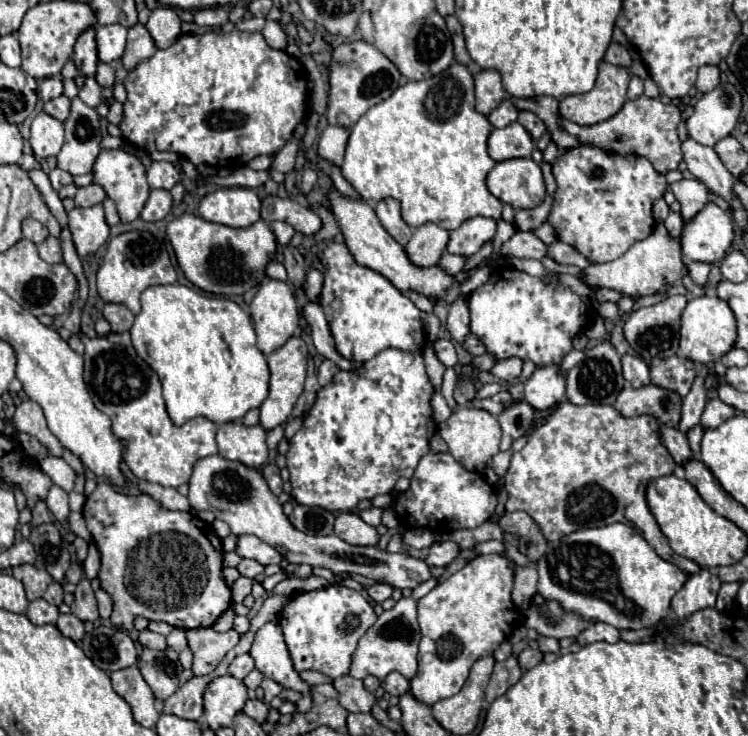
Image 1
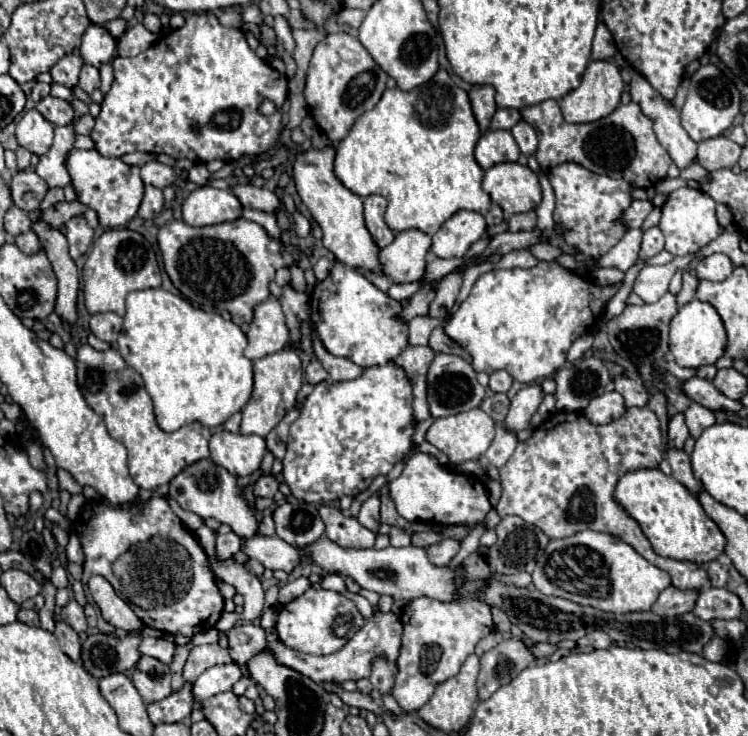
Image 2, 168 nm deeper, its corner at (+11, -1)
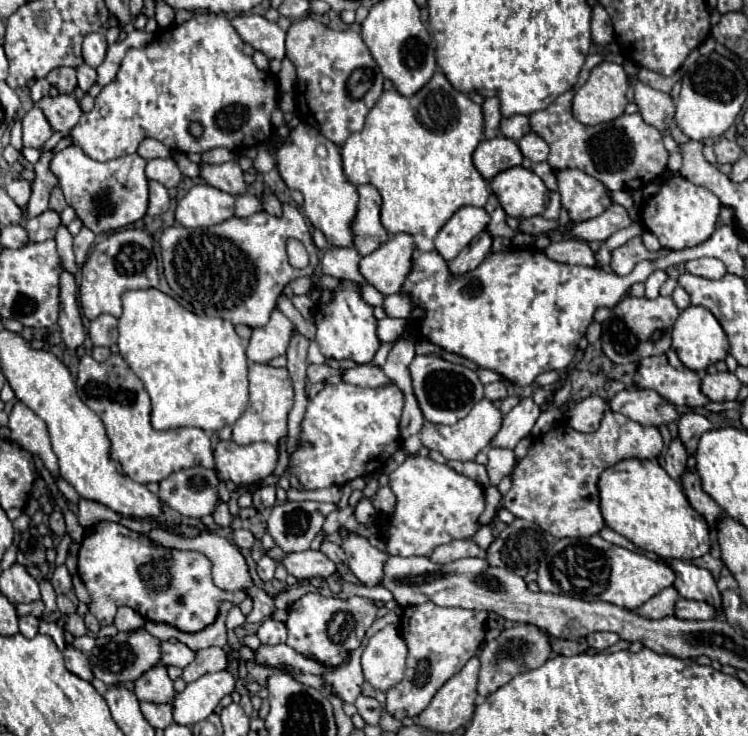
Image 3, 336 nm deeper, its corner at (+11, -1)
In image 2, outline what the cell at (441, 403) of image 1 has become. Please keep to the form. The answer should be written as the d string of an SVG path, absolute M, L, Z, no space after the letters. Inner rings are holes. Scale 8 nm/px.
M407 346L393 362L401 366L413 386L413 418L415 422L431 418L427 404L427 370L435 352L429 346Z

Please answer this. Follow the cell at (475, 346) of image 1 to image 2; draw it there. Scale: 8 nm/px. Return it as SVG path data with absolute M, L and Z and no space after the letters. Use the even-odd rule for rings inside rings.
M435 328L435 330L431 332L429 346L431 346L431 350L433 350L433 352L443 352L443 354L461 356L463 360L471 362L471 356L469 356L469 354L467 354L467 352L465 352L457 342L453 342L453 340L443 332L443 328Z

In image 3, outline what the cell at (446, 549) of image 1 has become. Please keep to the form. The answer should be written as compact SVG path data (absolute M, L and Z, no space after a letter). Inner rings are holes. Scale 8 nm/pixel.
M453 540L449 544L441 544L433 550L431 560L437 564L445 564L445 562L453 562L459 558L467 558L467 556L475 556L475 558L485 558L485 552L469 542L469 540Z

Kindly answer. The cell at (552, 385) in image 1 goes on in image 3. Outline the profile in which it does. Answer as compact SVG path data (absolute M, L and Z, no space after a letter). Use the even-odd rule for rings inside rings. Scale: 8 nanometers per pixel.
M523 398L507 416L503 416L503 426L491 444L501 448L515 448L517 442L531 432L539 414L541 410L533 398Z

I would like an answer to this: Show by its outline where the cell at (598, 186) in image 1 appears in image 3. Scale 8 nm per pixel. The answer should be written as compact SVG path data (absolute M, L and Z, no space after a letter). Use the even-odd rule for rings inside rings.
M561 170L557 172L557 182L561 206L569 212L571 220L595 218L613 204L611 190L581 170Z

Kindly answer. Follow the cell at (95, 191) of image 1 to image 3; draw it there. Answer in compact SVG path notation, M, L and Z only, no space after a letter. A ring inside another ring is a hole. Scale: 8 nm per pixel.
M45 210L41 216L35 216L27 222L25 230L31 238L31 242L43 242L43 240L49 240L49 238L55 238L55 232L61 224L61 218L57 212L53 210Z

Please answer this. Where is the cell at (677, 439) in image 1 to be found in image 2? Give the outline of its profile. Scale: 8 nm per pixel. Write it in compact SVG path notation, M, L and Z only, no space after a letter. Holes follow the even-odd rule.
M667 450L665 458L667 458L669 464L671 464L673 478L679 480L691 494L697 496L697 494L701 492L701 484L699 484L699 482L695 480L695 476L693 476L689 456L687 456L683 450Z

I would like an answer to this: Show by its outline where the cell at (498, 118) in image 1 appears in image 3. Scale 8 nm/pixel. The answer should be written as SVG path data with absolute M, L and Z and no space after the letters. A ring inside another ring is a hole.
M509 116L509 118L501 118L499 130L503 136L511 138L511 140L519 140L523 134L531 132L529 126L529 118L527 116Z

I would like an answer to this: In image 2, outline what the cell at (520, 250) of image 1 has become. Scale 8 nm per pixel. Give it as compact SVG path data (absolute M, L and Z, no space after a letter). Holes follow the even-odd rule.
M549 242L535 244L535 246L531 248L531 252L533 252L533 256L535 256L537 260L557 260L557 258L561 256L561 250L559 250L557 246L551 246Z

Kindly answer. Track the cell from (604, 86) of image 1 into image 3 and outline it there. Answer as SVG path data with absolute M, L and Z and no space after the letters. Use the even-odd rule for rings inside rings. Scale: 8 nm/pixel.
M603 62L573 96L573 116L581 124L601 124L619 118L625 110L629 78L619 64Z

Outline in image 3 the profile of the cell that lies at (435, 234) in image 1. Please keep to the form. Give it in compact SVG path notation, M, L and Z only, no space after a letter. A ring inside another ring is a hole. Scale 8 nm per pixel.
M395 234L373 254L367 254L359 262L361 274L371 286L385 296L395 294L405 284L413 270L415 240L411 234Z

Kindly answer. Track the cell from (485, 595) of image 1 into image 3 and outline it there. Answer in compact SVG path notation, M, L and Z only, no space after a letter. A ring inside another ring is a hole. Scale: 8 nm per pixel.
M433 602L405 608L401 616L401 634L409 650L407 666L403 680L387 690L387 712L399 720L417 716L431 702L435 692L455 676L471 656L475 656L477 646L485 638L485 622L487 612L441 608Z

